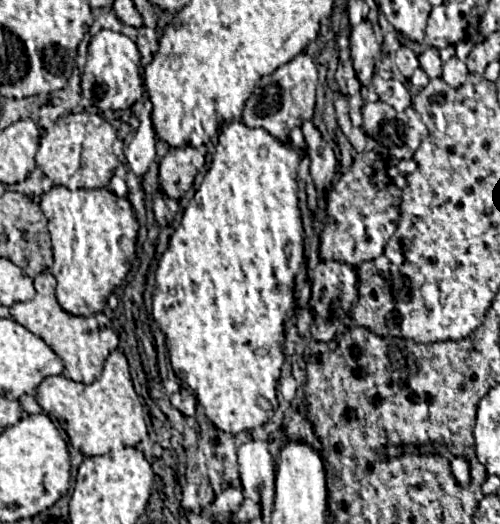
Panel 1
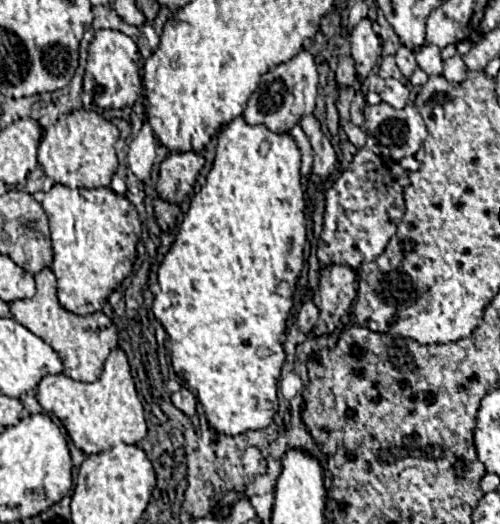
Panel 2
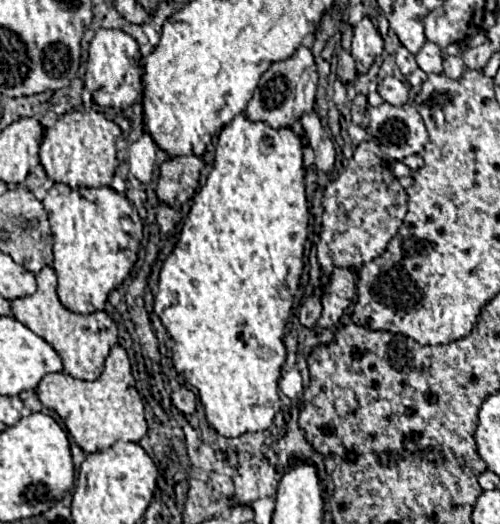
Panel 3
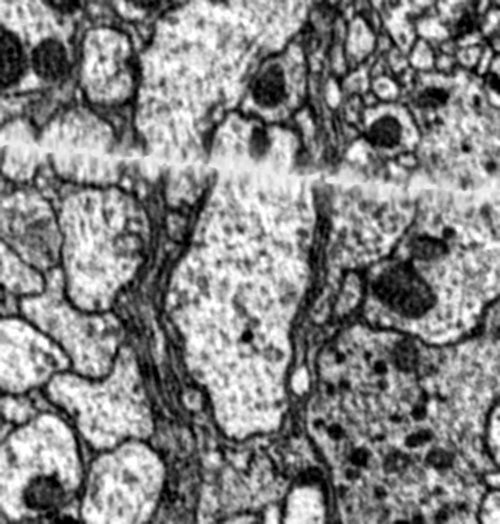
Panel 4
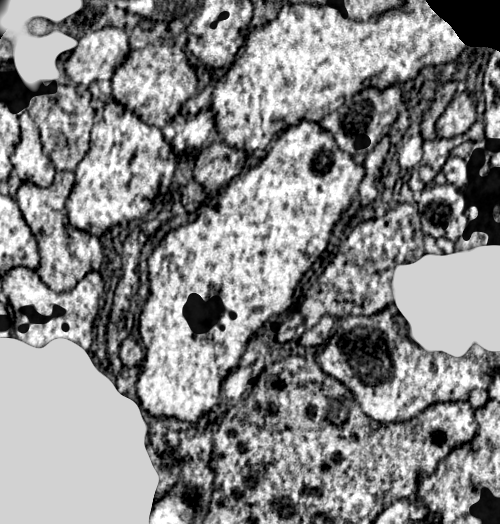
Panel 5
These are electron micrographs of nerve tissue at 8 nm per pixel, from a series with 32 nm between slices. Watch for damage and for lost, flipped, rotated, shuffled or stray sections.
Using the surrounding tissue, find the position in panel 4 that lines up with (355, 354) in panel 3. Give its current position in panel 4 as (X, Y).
(363, 355)

